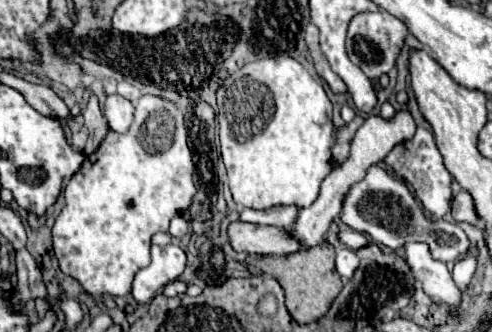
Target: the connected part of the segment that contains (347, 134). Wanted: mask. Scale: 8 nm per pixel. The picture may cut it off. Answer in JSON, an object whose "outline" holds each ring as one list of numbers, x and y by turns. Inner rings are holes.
{"outline":[[357,116,353,122,341,126,341,128,335,128,333,132,333,160,337,164,343,164,349,156,349,148,351,148,351,140,357,132,357,128,363,124,363,116]]}

